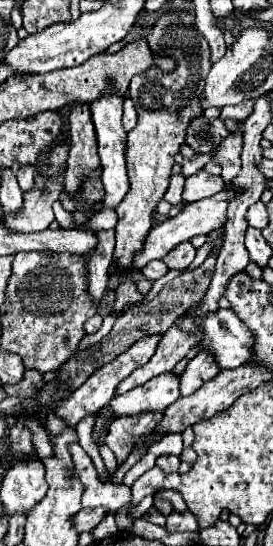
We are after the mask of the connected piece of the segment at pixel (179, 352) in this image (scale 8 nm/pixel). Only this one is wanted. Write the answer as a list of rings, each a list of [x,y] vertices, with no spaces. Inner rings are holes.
[[[172,325],[172,327],[162,335],[162,339],[160,339],[160,343],[158,343],[158,349],[156,349],[156,352],[152,355],[152,359],[150,359],[144,367],[132,371],[132,375],[130,375],[128,379],[124,379],[124,383],[120,383],[120,387],[118,387],[116,393],[130,391],[132,387],[146,383],[148,379],[152,379],[152,377],[156,377],[156,375],[160,375],[160,373],[172,371],[174,365],[176,365],[180,359],[184,359],[190,349],[192,349],[192,339],[188,339],[188,335],[184,335],[178,327]]]

